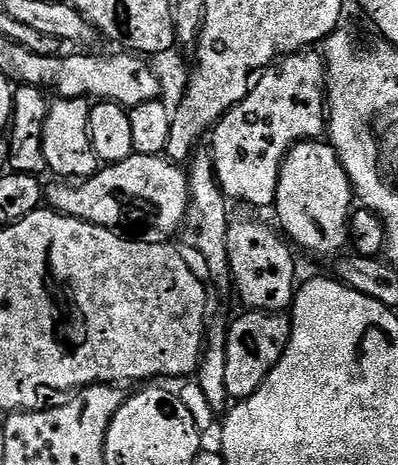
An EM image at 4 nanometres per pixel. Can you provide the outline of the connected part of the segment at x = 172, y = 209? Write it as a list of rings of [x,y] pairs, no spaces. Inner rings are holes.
[[[133,152],[132,156],[122,159],[117,165],[104,165],[100,167],[92,177],[87,180],[81,180],[79,183],[56,183],[60,185],[48,185],[46,189],[46,201],[51,208],[58,213],[65,213],[68,217],[77,217],[83,221],[88,221],[92,225],[105,225],[108,229],[116,229],[120,225],[149,225],[152,229],[161,229],[164,233],[175,234],[177,230],[183,226],[184,216],[188,213],[188,174],[177,162],[168,160],[167,156],[157,155],[142,155],[141,153]]]

